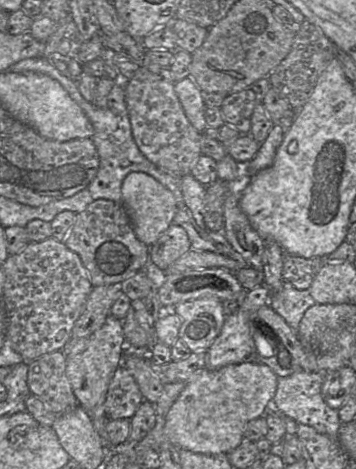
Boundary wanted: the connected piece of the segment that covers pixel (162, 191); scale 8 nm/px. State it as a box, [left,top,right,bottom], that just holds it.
[122,172,177,248]

